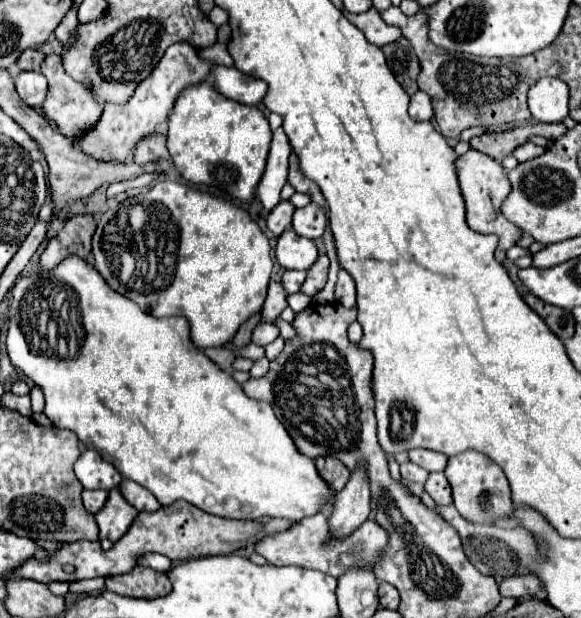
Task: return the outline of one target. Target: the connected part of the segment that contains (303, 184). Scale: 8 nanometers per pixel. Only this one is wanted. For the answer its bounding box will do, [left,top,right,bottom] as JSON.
[287,155,327,209]

